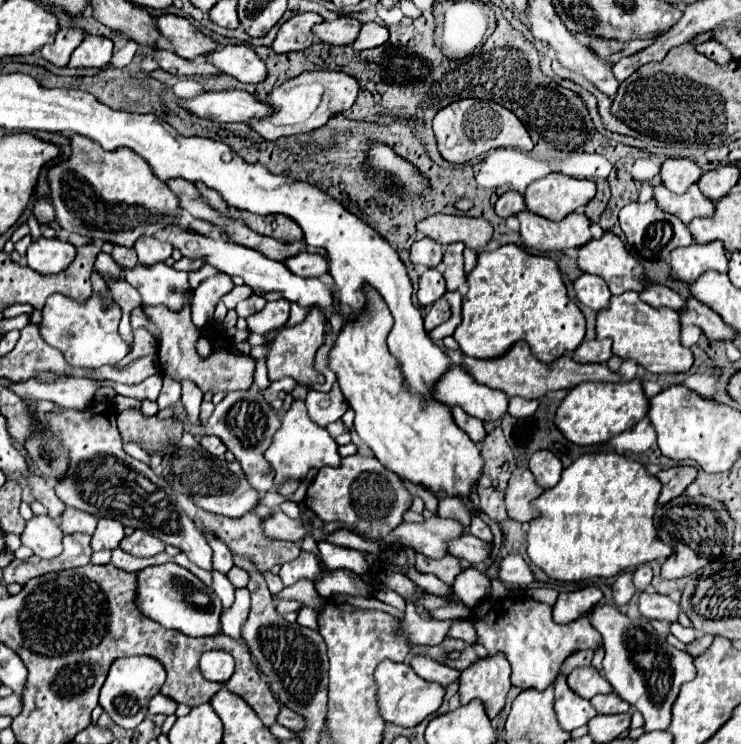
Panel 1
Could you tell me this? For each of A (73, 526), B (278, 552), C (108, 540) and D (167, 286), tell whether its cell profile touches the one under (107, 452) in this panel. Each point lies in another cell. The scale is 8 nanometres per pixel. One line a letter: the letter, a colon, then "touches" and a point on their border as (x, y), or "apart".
A: touches (84, 511)
B: touches (196, 524)
C: touches (112, 518)
D: apart

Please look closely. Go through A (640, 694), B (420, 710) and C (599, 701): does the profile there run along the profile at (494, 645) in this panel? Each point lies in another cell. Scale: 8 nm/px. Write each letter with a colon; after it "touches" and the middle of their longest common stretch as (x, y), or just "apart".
A: touches (595, 629)
B: apart
C: apart

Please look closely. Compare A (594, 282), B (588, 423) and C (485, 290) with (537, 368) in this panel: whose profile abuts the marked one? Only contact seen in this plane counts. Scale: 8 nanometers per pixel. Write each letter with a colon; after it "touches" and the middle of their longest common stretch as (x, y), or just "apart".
A: apart
B: touches (593, 381)
C: touches (510, 346)

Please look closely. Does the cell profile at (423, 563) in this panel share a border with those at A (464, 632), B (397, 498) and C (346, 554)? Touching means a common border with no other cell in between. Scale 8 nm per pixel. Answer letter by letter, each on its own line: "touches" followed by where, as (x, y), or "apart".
A: apart
B: apart
C: apart

